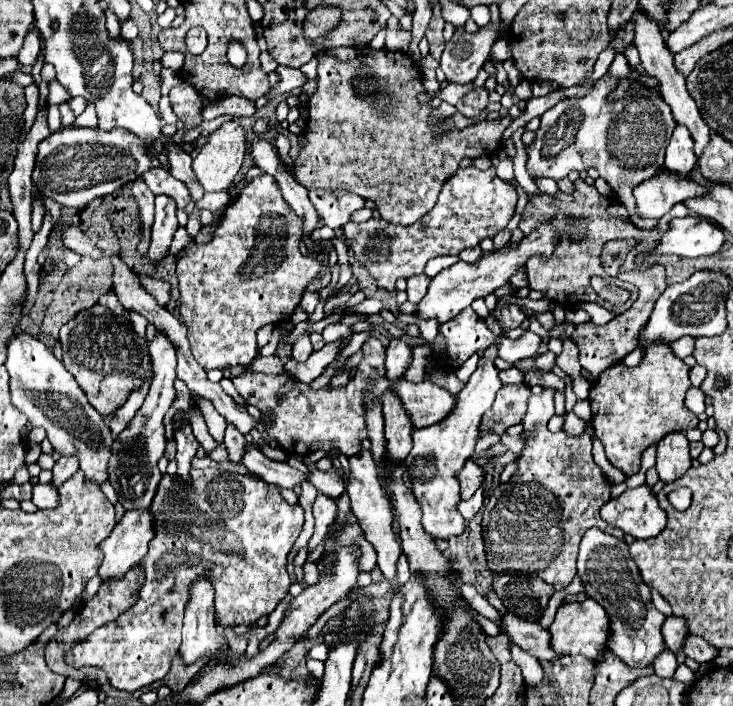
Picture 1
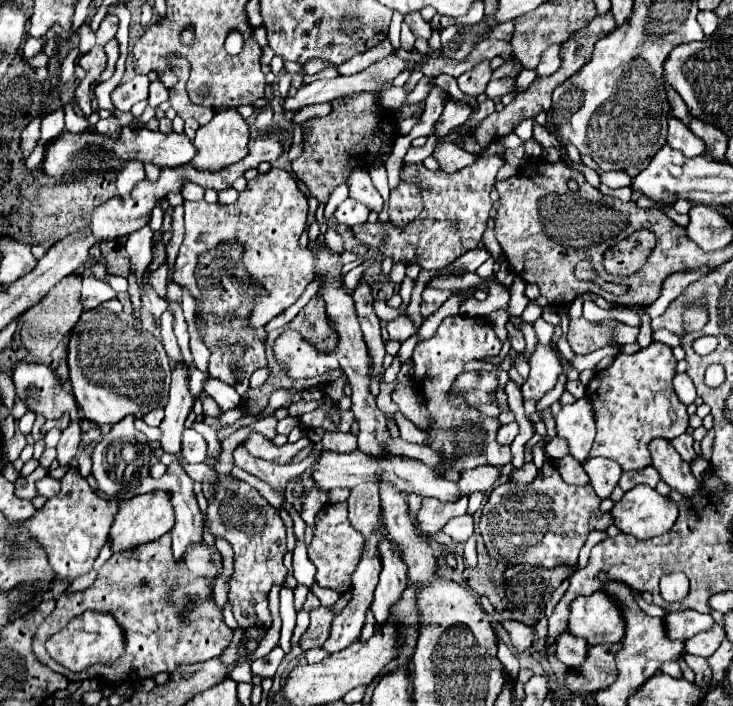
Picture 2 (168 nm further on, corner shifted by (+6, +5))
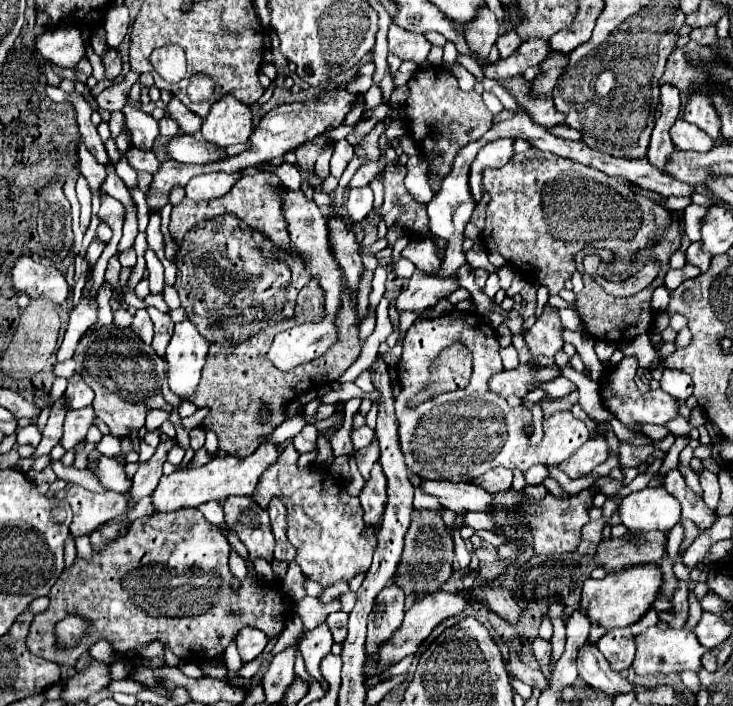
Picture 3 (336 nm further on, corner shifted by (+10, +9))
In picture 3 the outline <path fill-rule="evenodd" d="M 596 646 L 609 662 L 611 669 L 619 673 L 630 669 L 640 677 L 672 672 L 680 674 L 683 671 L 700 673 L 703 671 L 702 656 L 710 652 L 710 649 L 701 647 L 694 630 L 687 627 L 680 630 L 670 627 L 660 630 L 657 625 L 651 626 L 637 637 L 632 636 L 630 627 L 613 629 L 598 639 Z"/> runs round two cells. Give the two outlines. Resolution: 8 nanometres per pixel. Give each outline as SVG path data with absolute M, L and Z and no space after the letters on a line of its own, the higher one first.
M657 625L651 626L643 635L634 637L636 654L632 663L631 672L640 677L647 677L658 674L681 673L683 671L693 671L700 673L703 671L702 656L710 649L701 647L695 635L695 631L687 627L680 630L668 627L660 630Z
M630 627L617 628L606 632L598 639L597 648L609 662L611 669L621 673L622 670L631 670L636 654L634 637Z

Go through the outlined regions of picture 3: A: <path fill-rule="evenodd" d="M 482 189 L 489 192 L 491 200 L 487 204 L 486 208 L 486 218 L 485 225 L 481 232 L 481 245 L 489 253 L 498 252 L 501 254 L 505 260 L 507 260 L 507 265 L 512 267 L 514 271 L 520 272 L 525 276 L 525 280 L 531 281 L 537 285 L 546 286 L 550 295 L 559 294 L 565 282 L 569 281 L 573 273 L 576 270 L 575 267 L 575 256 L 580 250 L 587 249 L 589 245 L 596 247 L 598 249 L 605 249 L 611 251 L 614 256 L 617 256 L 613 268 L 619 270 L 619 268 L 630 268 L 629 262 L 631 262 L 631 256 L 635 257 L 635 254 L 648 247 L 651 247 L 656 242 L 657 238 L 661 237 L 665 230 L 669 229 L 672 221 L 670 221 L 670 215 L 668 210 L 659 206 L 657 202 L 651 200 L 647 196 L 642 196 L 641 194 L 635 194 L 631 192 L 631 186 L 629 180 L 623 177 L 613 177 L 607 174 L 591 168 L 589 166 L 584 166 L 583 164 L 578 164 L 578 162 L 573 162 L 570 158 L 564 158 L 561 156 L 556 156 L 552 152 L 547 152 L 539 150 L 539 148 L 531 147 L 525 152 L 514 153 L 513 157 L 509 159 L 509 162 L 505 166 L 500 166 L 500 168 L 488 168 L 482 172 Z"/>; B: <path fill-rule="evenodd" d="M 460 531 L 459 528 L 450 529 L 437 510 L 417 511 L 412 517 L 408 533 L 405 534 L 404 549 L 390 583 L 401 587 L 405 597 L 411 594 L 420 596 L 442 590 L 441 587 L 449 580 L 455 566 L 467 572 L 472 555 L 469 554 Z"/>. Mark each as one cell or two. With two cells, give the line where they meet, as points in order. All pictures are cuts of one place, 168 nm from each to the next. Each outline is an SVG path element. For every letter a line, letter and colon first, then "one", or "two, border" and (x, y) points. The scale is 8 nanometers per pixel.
A: one
B: two, border (451, 529), (454, 547), (455, 565)

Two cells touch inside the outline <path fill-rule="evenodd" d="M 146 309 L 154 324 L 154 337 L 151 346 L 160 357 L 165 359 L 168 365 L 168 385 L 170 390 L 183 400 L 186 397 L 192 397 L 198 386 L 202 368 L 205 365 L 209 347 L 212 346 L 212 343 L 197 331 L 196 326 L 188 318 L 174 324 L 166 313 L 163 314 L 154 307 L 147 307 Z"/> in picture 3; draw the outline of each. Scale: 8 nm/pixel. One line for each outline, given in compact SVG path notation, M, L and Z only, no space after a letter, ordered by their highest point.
M147 307L146 309L154 324L154 337L151 346L163 358L172 333L174 333L174 322L166 313L163 314L154 307Z
M188 318L174 324L163 359L168 365L169 388L183 400L195 393L211 346Z

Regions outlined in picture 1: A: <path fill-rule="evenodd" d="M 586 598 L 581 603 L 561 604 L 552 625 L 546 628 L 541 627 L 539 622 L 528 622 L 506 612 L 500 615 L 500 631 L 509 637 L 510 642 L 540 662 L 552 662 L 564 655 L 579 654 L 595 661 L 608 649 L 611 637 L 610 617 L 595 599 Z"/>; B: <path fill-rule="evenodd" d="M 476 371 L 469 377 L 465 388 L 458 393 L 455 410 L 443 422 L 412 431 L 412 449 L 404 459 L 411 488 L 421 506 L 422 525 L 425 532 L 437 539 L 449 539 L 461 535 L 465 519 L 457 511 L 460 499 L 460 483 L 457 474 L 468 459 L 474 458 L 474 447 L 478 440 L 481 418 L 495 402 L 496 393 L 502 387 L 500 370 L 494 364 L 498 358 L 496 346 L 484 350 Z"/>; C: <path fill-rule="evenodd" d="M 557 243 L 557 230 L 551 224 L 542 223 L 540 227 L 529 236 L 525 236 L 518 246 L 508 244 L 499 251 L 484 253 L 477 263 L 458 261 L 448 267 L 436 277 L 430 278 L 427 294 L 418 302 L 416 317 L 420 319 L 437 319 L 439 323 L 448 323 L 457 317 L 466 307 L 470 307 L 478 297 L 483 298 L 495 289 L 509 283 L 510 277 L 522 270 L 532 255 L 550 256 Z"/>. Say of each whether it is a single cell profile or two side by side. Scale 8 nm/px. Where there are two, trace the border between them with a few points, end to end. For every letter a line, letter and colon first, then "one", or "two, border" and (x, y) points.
A: two, border (548, 627), (551, 648), (556, 653), (562, 655)
B: one
C: one

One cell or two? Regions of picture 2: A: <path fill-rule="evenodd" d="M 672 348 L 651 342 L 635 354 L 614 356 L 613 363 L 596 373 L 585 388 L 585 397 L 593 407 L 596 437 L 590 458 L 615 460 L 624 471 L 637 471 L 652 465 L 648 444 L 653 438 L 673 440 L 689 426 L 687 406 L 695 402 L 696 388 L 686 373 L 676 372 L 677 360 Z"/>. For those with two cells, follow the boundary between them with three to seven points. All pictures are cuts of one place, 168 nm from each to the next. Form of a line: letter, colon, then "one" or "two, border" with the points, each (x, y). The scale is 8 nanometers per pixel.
A: two, border (677, 374), (672, 378), (671, 382), (673, 391), (678, 399), (687, 405)

